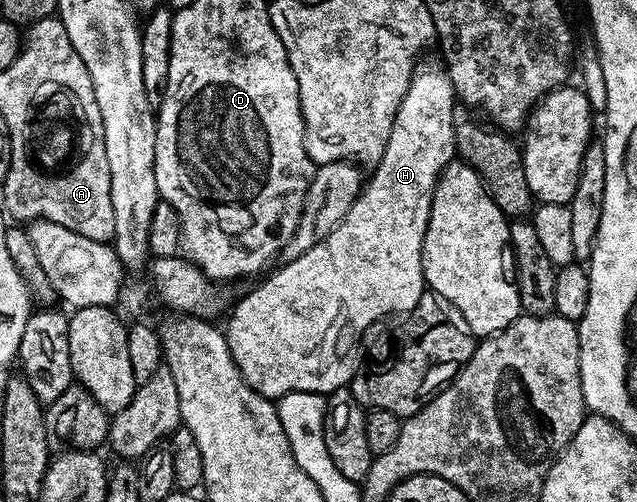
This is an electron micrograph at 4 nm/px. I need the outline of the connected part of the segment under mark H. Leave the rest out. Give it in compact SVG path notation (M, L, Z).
M417 69L412 75L412 83L394 116L394 124L390 132L390 140L386 144L386 152L382 160L371 171L372 179L367 179L366 185L361 189L359 196L354 200L350 212L341 220L330 233L326 235L310 252L302 252L302 256L285 261L284 267L277 274L269 276L265 282L260 282L236 307L232 310L232 315L228 318L226 325L226 337L230 354L240 370L241 376L266 399L279 400L286 394L297 396L316 396L321 394L327 396L334 390L343 390L351 383L352 375L358 369L356 363L356 345L360 342L360 337L375 324L379 318L388 318L391 314L407 316L418 304L420 297L426 292L424 280L424 269L422 268L422 244L428 231L428 221L434 216L434 199L436 197L436 185L440 179L440 173L448 167L457 157L456 141L454 140L454 111L456 111L458 99L455 90L452 88L452 81L448 79L447 73L440 70Z

